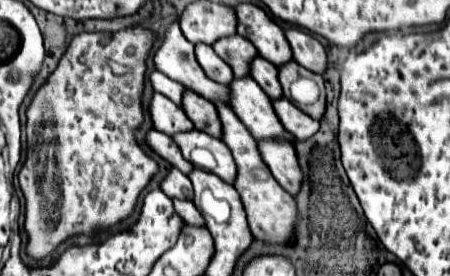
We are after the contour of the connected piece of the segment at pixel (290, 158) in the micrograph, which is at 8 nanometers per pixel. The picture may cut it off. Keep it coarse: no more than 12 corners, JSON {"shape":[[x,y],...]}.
{"shape":[[259,141],[277,183],[295,197],[303,183],[293,145]]}

